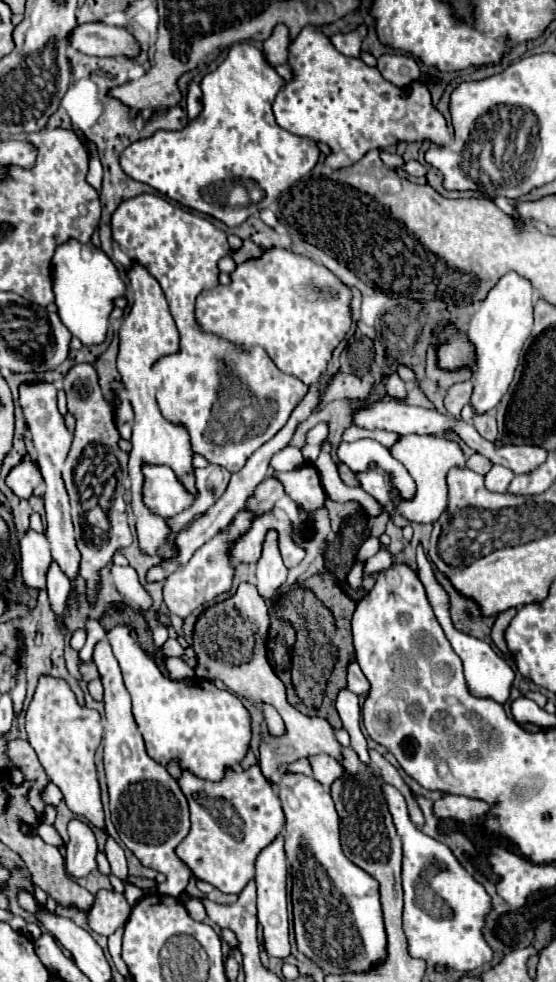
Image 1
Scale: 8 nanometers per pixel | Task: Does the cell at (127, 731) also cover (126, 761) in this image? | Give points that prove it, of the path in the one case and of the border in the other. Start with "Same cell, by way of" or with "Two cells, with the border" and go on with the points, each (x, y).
Same cell, by way of (134, 755)

